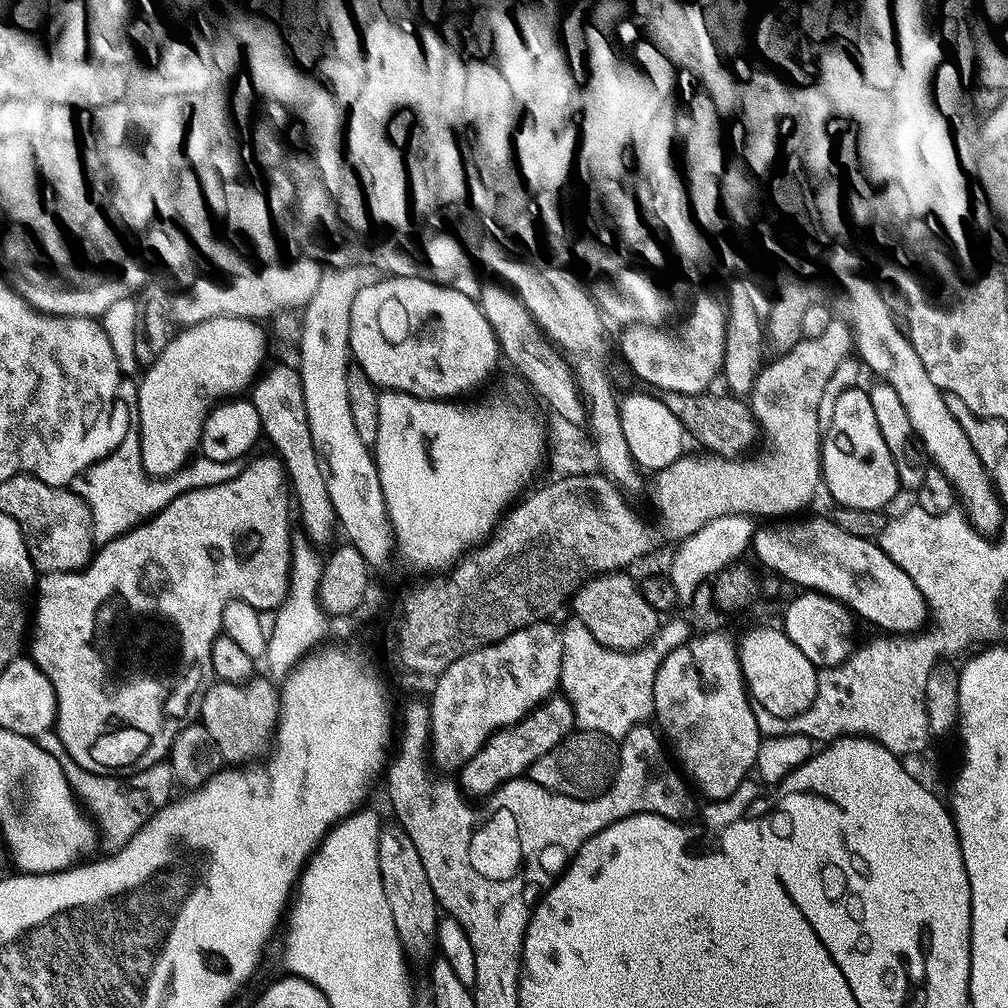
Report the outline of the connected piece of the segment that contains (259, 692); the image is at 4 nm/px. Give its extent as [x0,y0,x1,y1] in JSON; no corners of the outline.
[198,678,280,766]

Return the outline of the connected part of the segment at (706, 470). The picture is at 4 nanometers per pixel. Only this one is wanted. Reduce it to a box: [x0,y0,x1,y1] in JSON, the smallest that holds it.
[651,318,854,542]

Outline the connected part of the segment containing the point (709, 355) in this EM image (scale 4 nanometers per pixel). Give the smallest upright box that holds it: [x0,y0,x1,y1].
[620,296,728,395]

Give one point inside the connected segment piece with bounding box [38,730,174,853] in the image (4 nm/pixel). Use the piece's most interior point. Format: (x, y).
(119, 805)

